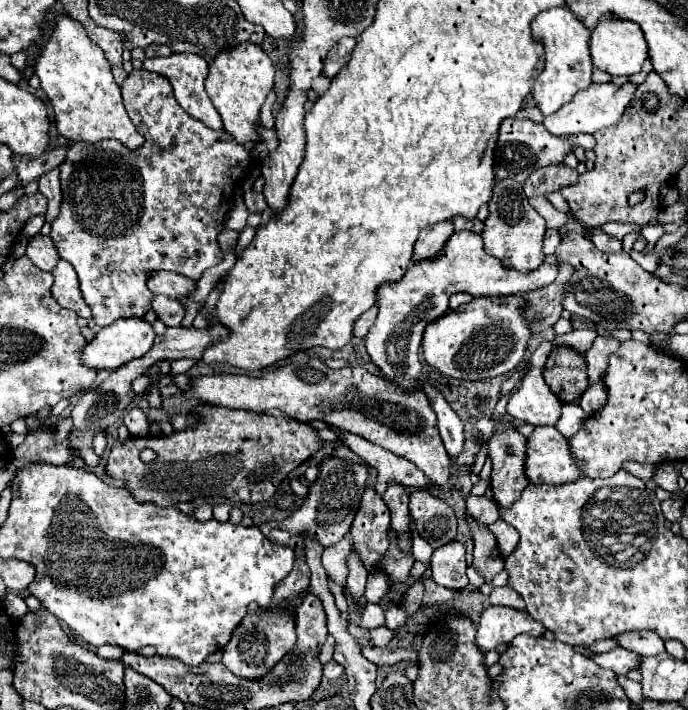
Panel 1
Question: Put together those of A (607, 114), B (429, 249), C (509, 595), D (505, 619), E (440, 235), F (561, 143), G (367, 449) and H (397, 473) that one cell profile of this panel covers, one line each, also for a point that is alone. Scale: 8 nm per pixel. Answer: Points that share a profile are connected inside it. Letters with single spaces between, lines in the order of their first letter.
A
B E
C
D
F
G H

